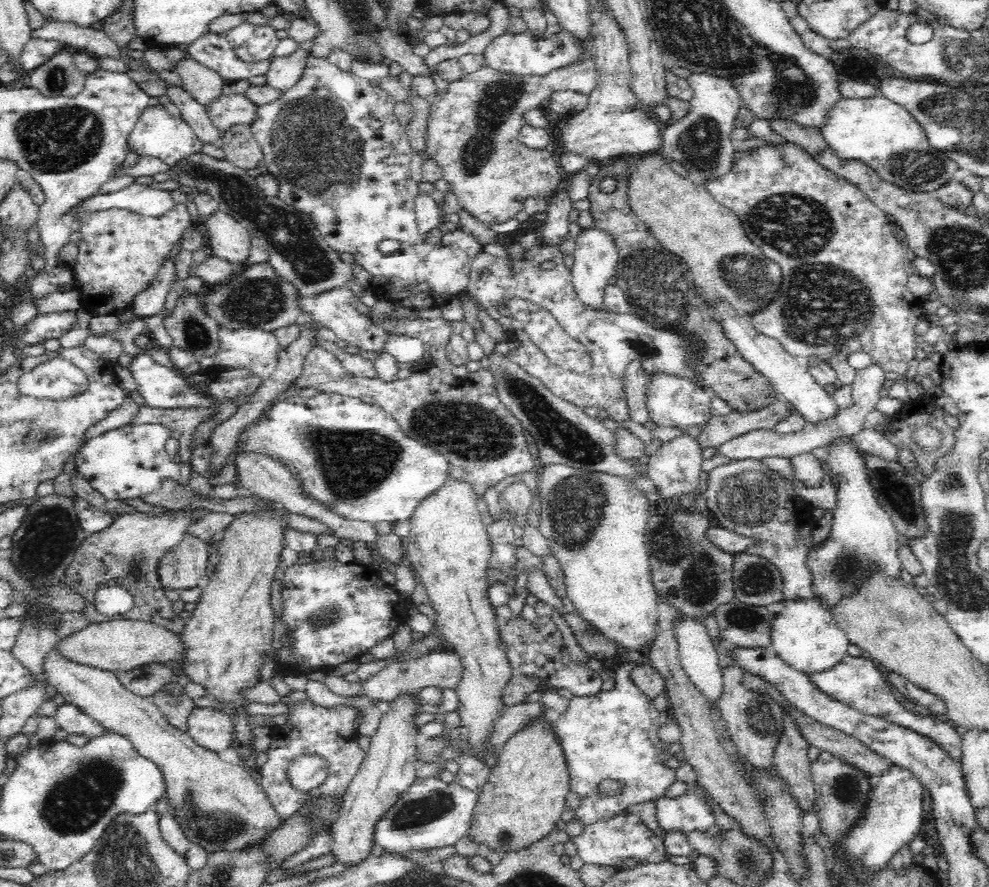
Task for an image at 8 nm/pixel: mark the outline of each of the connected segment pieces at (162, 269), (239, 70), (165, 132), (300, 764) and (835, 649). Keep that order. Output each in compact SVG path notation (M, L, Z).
M168 253L167 257L159 260L156 272L147 285L132 297L130 310L139 317L158 314L164 308L166 295L178 279L174 258Z
M211 33L194 45L188 46L186 54L202 66L217 72L227 83L248 80L254 76L264 76L273 60L270 56L266 60L252 62L252 64L242 62L235 57L224 34Z
M164 105L149 106L142 111L134 130L129 136L129 150L140 155L158 157L169 166L180 162L188 153L200 151L202 141L196 136L194 129L182 117L174 118Z
M318 754L293 758L286 767L287 780L296 792L306 794L326 784L330 776L330 761Z
M818 599L783 600L784 610L777 614L772 626L772 647L778 658L809 677L824 674L842 662L851 645L846 633L836 626L829 609L822 608Z

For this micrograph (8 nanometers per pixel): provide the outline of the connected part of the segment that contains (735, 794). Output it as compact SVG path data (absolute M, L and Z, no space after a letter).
M658 596L658 637L651 645L648 652L651 665L664 677L666 681L665 693L672 704L672 714L676 722L682 727L680 738L680 750L684 751L684 762L690 763L696 774L697 782L706 787L706 791L714 802L719 804L722 810L739 824L739 828L751 838L760 839L771 850L778 851L774 840L770 839L768 823L765 821L761 804L757 801L757 794L751 792L747 786L747 778L741 770L740 753L735 745L728 741L728 732L721 712L716 706L707 704L703 694L691 683L683 669L678 656L678 643L671 631L672 621L675 621L682 613L670 606L661 596Z

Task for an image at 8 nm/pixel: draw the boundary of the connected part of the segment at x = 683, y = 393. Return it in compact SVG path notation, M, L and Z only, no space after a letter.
M654 371L647 376L644 403L648 409L648 421L652 424L686 430L697 425L706 425L712 416L710 403L715 397L716 394L710 388L699 386L693 379Z

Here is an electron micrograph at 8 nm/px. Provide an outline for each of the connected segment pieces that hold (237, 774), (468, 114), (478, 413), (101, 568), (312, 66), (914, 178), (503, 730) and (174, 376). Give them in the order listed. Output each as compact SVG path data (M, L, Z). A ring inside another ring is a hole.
M55 646L43 655L43 674L46 682L54 686L66 703L77 706L84 714L106 729L124 735L138 753L158 765L165 778L165 794L169 809L178 821L184 837L188 842L203 848L209 856L221 851L234 853L253 847L262 847L273 836L274 830L284 826L284 821L274 809L266 791L258 785L250 771L244 766L222 761L216 753L196 744L188 731L180 730L170 724L151 697L138 696L130 692L120 682L115 671L72 661Z
M592 59L578 62L564 70L556 70L546 76L522 76L505 73L484 65L471 73L464 73L458 80L449 82L444 94L435 94L429 98L429 117L426 131L426 150L429 159L440 166L443 179L465 208L476 220L492 226L504 224L522 212L529 198L544 198L558 192L562 184L560 164L554 160L550 150L535 151L522 144L517 138L518 131L525 124L525 114L534 108L543 109L544 102L551 92L572 90L588 94L595 85L595 64Z
M320 344L310 350L302 374L292 382L292 386L350 398L371 397L374 403L388 412L406 437L445 455L449 466L458 466L464 475L463 480L472 486L475 497L484 497L488 488L496 486L508 476L522 475L534 469L524 428L500 401L493 385L484 388L454 376L446 384L444 378L426 370L395 382L382 382L378 377L360 378L346 371L338 358Z
M194 511L162 512L162 514L146 514L132 512L116 518L114 524L102 532L87 535L82 544L75 550L72 562L65 568L63 582L69 589L84 596L87 605L83 606L82 618L88 622L99 623L112 620L108 615L96 614L92 608L96 590L102 585L118 584L128 588L134 595L134 610L120 614L123 619L136 619L160 623L168 629L180 634L184 621L172 609L172 601L164 596L165 586L158 574L158 562L166 552L178 546L189 533L189 528L201 519Z
M310 54L306 70L298 84L283 92L276 102L266 104L266 106L258 106L258 116L254 120L254 124L250 125L250 128L253 138L258 141L264 153L262 166L266 167L268 173L274 175L278 181L279 192L277 197L282 202L286 202L286 204L296 208L296 210L307 214L332 250L340 252L340 254L342 252L353 254L354 262L360 264L364 270L367 270L372 275L369 288L379 299L389 300L395 306L409 310L411 314L418 314L424 309L437 307L451 298L464 294L470 284L470 272L472 272L474 258L477 258L478 254L485 252L488 247L480 244L472 234L464 229L458 229L458 227L443 234L439 244L421 240L421 236L417 231L417 216L415 215L415 197L419 193L418 183L415 183L410 178L410 164L412 154L415 152L411 147L405 126L394 115L395 104L394 97L386 94L380 87L372 86L371 82L354 75L351 71L338 68L327 58L314 58ZM384 240L396 240L398 249L385 255L378 249L378 244L384 242Z
M880 94L874 98L842 98L832 109L828 122L824 128L820 128L824 133L826 141L830 147L834 147L836 155L843 160L858 160L867 166L874 168L882 179L914 192L930 193L942 186L946 186L957 170L957 163L941 150L930 145L926 131L922 125L912 117L909 110L902 105L890 100Z
M522 702L506 708L502 717L498 720L494 734L490 736L490 743L494 749L503 746L504 743L532 717L537 717L544 712L549 712L541 702Z
M148 355L132 356L128 366L136 384L138 393L144 397L145 405L151 408L200 408L210 406L212 398L189 385L180 373L168 366L156 364Z

